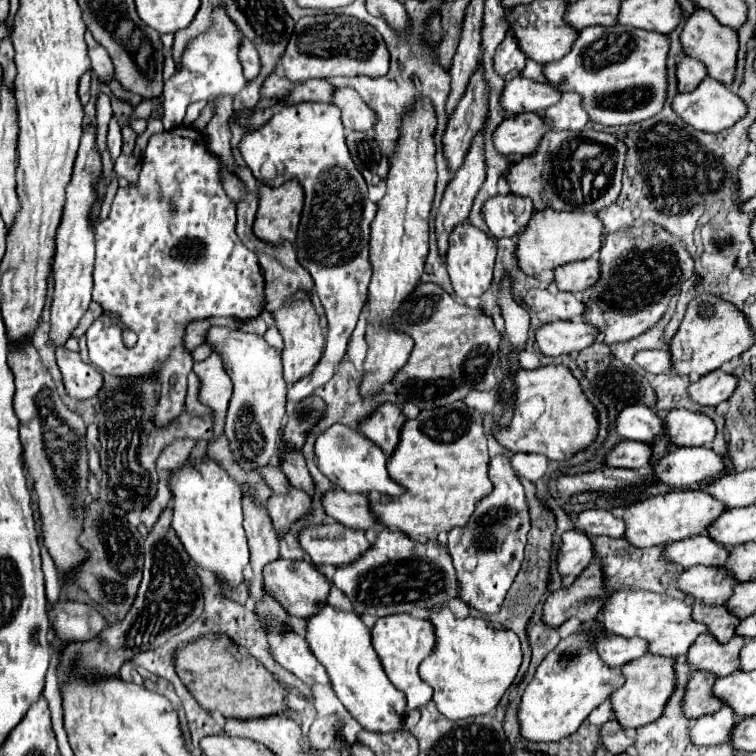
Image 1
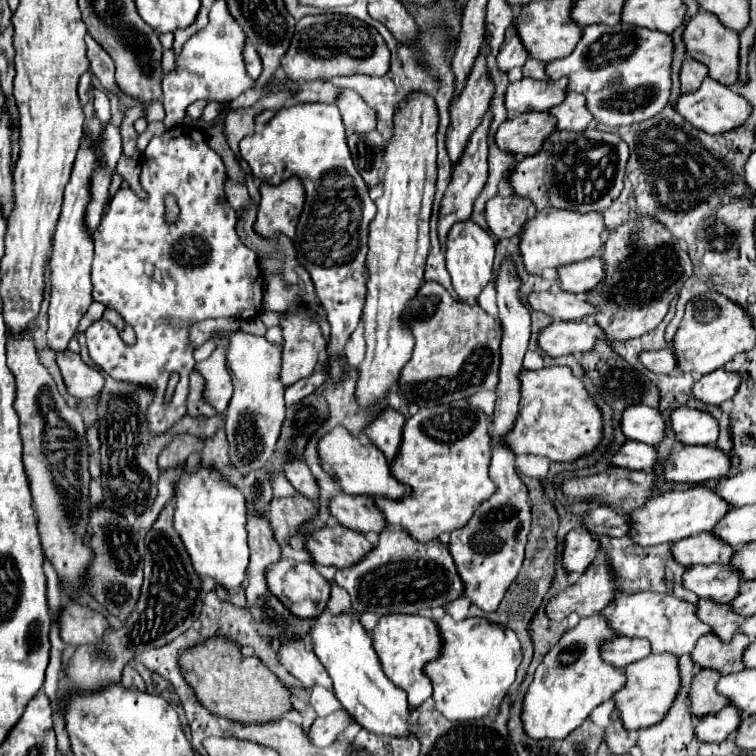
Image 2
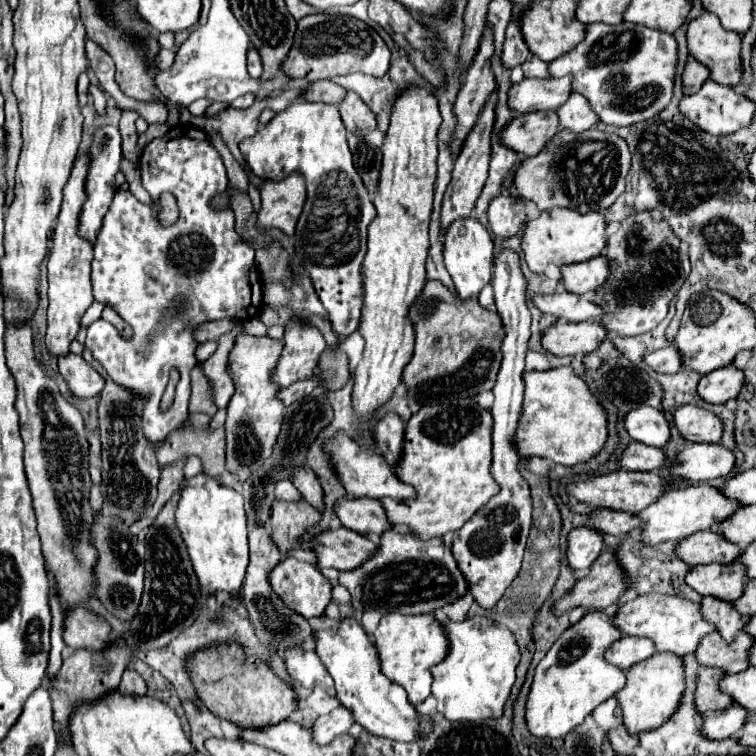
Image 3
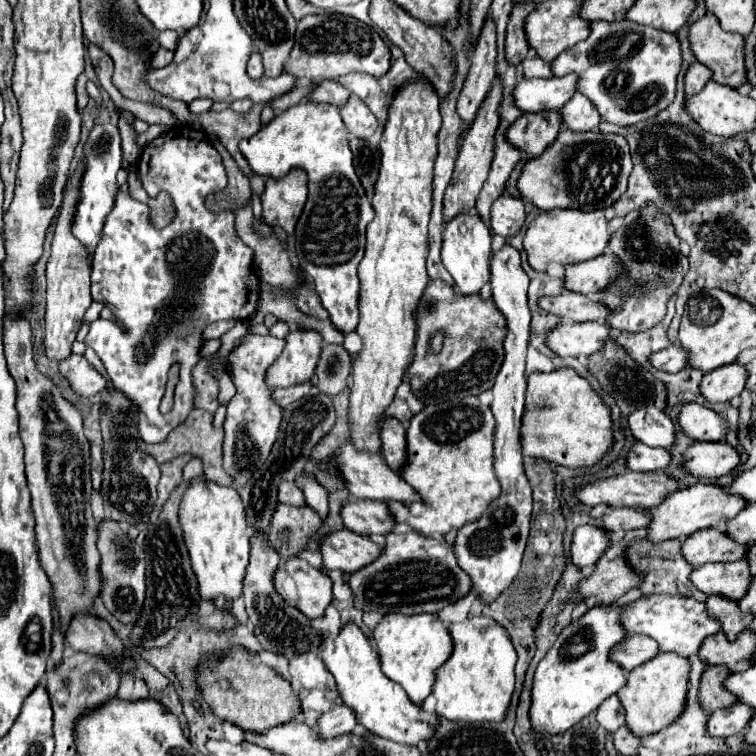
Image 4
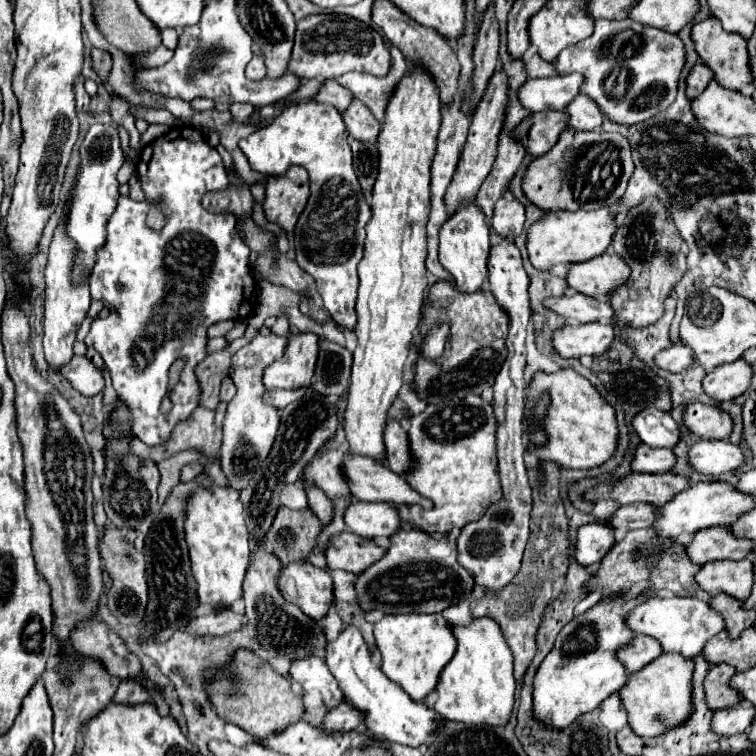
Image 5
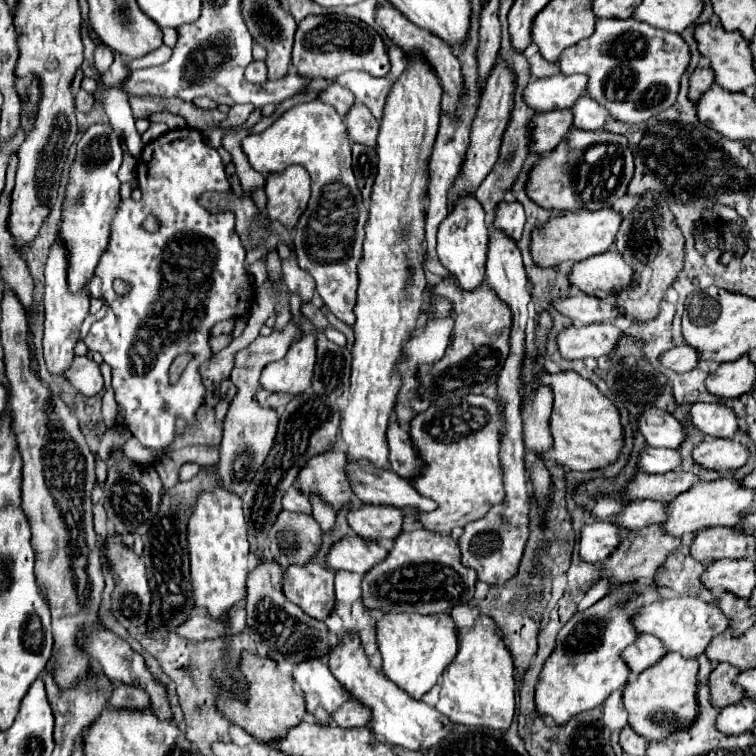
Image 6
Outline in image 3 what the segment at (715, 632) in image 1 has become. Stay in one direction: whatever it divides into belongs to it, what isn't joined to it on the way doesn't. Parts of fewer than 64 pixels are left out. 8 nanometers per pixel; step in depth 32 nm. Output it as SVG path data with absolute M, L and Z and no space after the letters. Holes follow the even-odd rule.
M708 596L702 600L704 616L712 620L712 624L718 624L718 632L724 636L724 640L732 642L736 632L744 630L744 624L750 620L750 616L742 616L732 602L724 602L720 598Z

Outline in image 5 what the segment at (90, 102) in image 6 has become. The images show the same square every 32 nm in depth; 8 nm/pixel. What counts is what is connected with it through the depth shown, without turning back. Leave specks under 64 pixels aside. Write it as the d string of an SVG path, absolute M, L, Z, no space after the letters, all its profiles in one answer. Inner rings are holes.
M80 76L78 78L78 82L76 82L76 108L78 108L78 112L84 112L84 110L88 110L88 106L90 106L90 96L88 96L88 92L84 90L84 76Z

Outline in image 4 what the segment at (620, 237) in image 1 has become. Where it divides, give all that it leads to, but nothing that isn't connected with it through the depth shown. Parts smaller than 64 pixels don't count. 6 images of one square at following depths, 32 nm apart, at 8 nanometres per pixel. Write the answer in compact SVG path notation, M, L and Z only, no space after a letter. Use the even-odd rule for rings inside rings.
M652 202L630 212L624 218L622 228L612 234L610 252L628 268L622 280L612 282L608 292L602 292L604 304L612 308L608 326L620 332L640 332L656 326L666 314L666 302L678 290L682 278L688 272L688 260L680 254L680 238L674 232L670 218Z

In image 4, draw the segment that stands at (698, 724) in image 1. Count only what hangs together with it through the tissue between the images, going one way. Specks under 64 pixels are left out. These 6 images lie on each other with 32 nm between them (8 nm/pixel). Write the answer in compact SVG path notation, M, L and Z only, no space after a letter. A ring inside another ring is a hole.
M736 702L730 708L716 710L708 718L708 732L712 732L712 736L720 736L720 738L740 734L748 728L752 714L754 714L752 708L748 708L748 704L744 704L744 702Z

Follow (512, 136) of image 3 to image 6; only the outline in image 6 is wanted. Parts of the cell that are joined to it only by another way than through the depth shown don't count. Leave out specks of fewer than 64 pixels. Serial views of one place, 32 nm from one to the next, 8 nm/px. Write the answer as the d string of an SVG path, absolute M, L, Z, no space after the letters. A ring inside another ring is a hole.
M570 110L538 114L536 120L532 120L532 152L540 154L552 152L570 130L572 130Z

